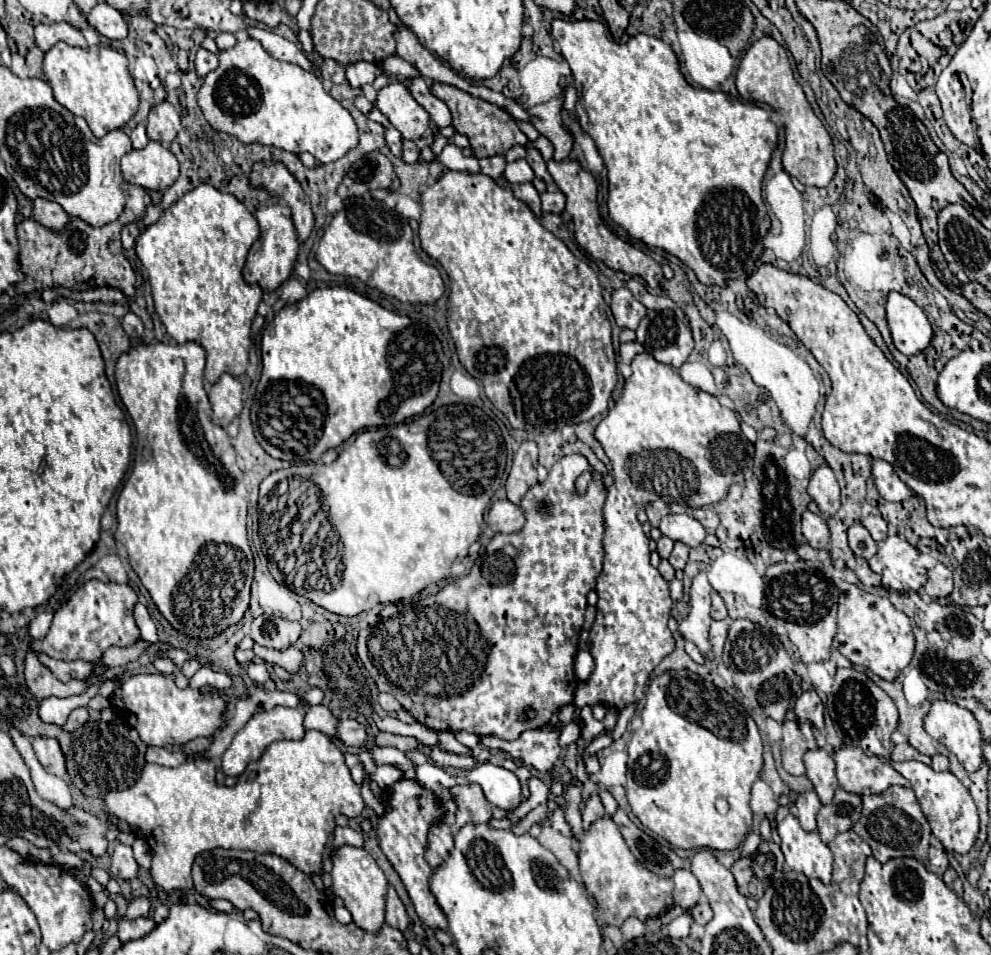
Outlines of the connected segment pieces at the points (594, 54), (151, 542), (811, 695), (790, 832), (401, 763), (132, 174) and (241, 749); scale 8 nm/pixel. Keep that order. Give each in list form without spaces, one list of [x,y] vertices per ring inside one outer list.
[[[561,17],[553,19],[551,35],[559,45],[563,59],[567,61],[567,65],[573,71],[573,79],[575,79],[573,83],[579,93],[579,101],[575,103],[577,121],[583,127],[583,131],[589,133],[589,137],[595,141],[595,147],[597,147],[599,155],[603,157],[607,173],[609,173],[607,175],[609,177],[609,201],[607,201],[609,217],[617,225],[621,225],[631,237],[641,239],[643,243],[647,243],[651,247],[665,249],[667,253],[679,257],[689,269],[695,271],[697,279],[703,285],[725,285],[725,279],[745,277],[747,267],[755,265],[759,255],[763,253],[763,237],[767,235],[769,225],[771,225],[767,207],[761,199],[761,181],[763,181],[765,169],[769,165],[771,153],[777,145],[777,127],[771,121],[769,113],[765,109],[757,107],[755,103],[743,103],[739,99],[729,97],[723,91],[701,91],[701,89],[691,87],[679,71],[679,63],[677,63],[673,49],[657,37],[639,33],[639,35],[631,37],[627,43],[615,43],[611,37],[605,35],[605,25],[599,21],[591,21],[591,19],[569,21],[569,19],[561,19]]]
[[[139,343],[135,349],[121,355],[117,365],[115,365],[117,391],[119,391],[123,405],[129,411],[131,419],[133,419],[135,433],[137,433],[137,449],[135,449],[133,469],[131,469],[131,475],[127,477],[127,481],[119,493],[119,499],[117,499],[119,525],[115,531],[115,539],[125,545],[127,553],[129,553],[129,563],[131,563],[133,571],[137,573],[137,577],[141,579],[143,587],[149,591],[159,613],[169,621],[171,627],[175,627],[181,633],[185,633],[187,637],[195,637],[195,639],[217,637],[221,631],[225,631],[231,625],[237,625],[245,617],[245,613],[249,609],[249,601],[251,601],[251,583],[253,583],[253,571],[255,571],[251,547],[247,541],[247,529],[245,529],[247,489],[243,483],[243,471],[237,465],[237,453],[231,445],[229,435],[219,425],[211,423],[211,405],[209,405],[207,393],[203,389],[203,369],[205,369],[205,351],[197,343],[183,343],[183,345],[177,345],[177,343],[167,343],[167,345],[165,343],[155,343],[155,345]]]
[[[811,689],[811,691],[805,691],[797,697],[795,701],[795,707],[793,707],[793,713],[795,713],[795,721],[799,725],[803,723],[811,723],[819,729],[823,729],[823,703],[821,699],[817,697],[817,693]]]
[[[787,815],[777,825],[777,831],[787,867],[807,875],[809,879],[819,879],[829,885],[833,857],[829,847],[821,841],[819,833],[803,833],[799,821],[793,815]]]
[[[373,745],[373,747],[369,749],[369,753],[371,753],[371,757],[373,757],[373,761],[375,761],[377,765],[395,765],[395,767],[399,767],[399,769],[405,773],[407,779],[415,779],[415,765],[411,765],[411,763],[407,761],[407,755],[401,753],[399,749]]]
[[[149,141],[143,149],[133,149],[121,159],[121,173],[133,185],[165,191],[179,177],[179,161],[163,145]]]
[[[269,709],[269,711],[261,711],[261,713],[255,713],[255,717],[249,719],[249,723],[235,735],[233,743],[229,745],[229,749],[223,753],[221,757],[221,769],[225,775],[233,775],[233,777],[239,777],[245,767],[257,759],[261,759],[261,755],[265,753],[265,749],[279,741],[279,739],[303,739],[305,737],[305,727],[303,727],[303,715],[297,711],[297,709]]]

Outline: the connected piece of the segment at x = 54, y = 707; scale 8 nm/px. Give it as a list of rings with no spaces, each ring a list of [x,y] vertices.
[[[89,687],[85,693],[77,695],[77,697],[67,697],[67,699],[59,699],[59,697],[47,697],[41,701],[39,705],[39,717],[45,723],[55,723],[55,725],[63,725],[69,717],[69,713],[77,707],[87,707],[89,699],[93,695],[99,693],[99,687]]]

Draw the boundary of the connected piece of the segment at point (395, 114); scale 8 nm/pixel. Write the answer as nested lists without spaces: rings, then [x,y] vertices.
[[[395,81],[377,93],[377,109],[391,121],[403,139],[421,139],[429,129],[429,113],[411,97],[409,89]]]

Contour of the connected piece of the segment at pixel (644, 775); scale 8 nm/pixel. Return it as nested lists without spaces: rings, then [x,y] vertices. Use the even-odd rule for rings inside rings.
[[[687,669],[665,671],[651,681],[641,719],[643,723],[633,733],[627,747],[629,763],[625,789],[633,813],[647,829],[667,839],[673,847],[707,847],[717,851],[737,849],[753,825],[753,813],[749,809],[751,785],[759,779],[763,769],[763,745],[755,721],[725,689],[715,687],[711,681],[705,681]],[[721,799],[729,803],[727,813],[717,811],[716,803]]]

